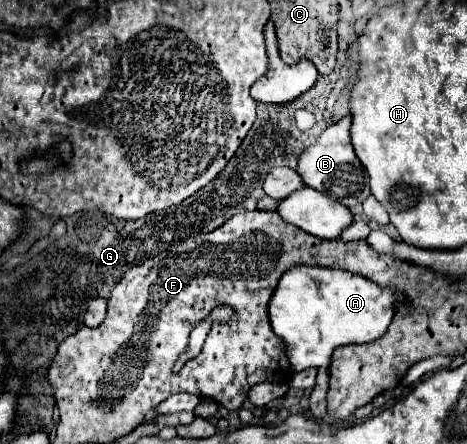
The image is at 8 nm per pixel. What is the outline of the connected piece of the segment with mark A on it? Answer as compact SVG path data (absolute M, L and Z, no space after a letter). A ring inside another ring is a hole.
M297 265L279 279L269 303L269 317L273 331L285 341L293 371L303 371L309 367L325 367L325 363L329 367L333 351L341 345L377 341L403 303L407 303L407 299L401 291L377 285L361 275L341 269Z

